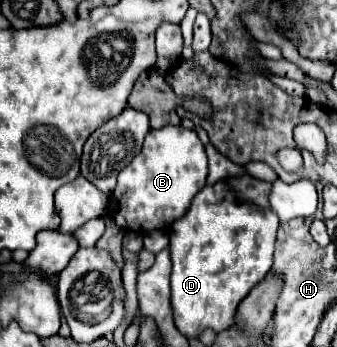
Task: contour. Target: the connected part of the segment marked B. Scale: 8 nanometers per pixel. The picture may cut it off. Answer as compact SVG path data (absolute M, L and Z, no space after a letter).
M173 125L153 129L141 153L119 173L117 187L109 197L109 215L125 231L145 233L169 227L173 219L183 217L195 193L203 189L205 179L207 155L195 131Z

